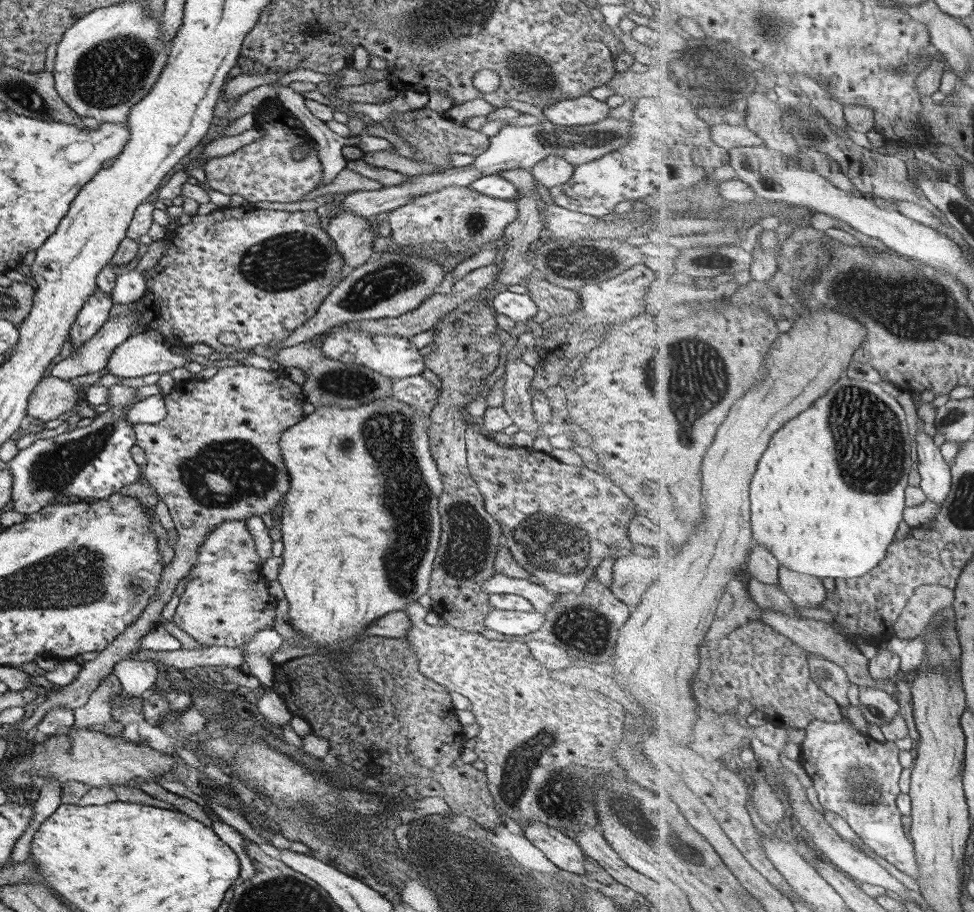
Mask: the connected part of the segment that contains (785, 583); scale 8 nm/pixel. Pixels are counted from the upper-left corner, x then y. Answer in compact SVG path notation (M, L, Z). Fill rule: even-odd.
M780 565L780 585L798 606L814 610L828 599L823 580L817 575L805 575Z

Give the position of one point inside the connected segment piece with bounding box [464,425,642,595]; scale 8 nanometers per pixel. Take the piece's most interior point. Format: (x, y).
(559, 521)

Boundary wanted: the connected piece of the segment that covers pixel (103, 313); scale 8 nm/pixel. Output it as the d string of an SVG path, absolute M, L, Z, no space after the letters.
M95 288L95 293L87 298L68 332L73 351L85 344L85 341L99 330L99 327L108 319L112 305L111 296Z

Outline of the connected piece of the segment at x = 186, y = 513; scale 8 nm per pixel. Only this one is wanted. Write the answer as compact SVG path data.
M223 362L219 365L217 373L209 379L177 382L173 390L162 397L166 410L163 420L155 424L132 424L134 444L145 454L145 464L142 467L143 480L155 489L158 498L167 507L177 532L174 555L162 568L156 594L141 611L139 618L134 620L133 624L127 625L125 630L99 651L94 659L80 662L82 667L78 671L78 677L68 685L61 686L59 691L51 691L29 718L15 729L11 728L14 738L23 740L27 731L37 726L43 720L43 716L55 707L65 707L69 712L82 707L102 677L111 673L113 664L125 659L128 652L139 650L139 639L160 620L163 605L169 600L177 582L185 577L194 565L198 546L212 528L224 521L244 522L255 515L260 517L262 514L277 512L289 488L289 476L278 445L279 437L287 427L297 424L304 416L301 409L304 400L301 397L300 385L288 380L282 373Z

